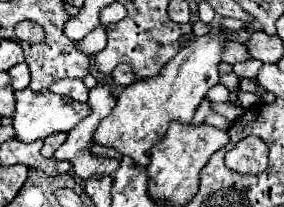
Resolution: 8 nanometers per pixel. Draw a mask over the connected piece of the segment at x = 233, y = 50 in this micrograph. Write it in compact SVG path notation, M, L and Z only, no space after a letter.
M228 42L226 50L224 50L224 62L228 64L238 64L238 62L246 62L250 56L246 52L246 46L240 42Z

